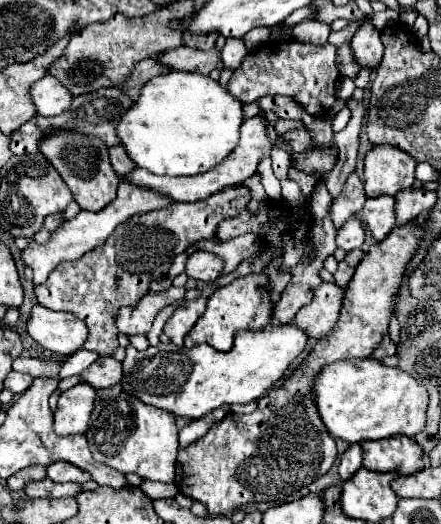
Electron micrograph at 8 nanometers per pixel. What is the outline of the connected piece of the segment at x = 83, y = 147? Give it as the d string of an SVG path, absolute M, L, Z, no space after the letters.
M65 130L43 142L39 150L47 156L47 160L55 166L63 182L69 186L73 200L81 206L81 210L97 212L103 210L109 202L113 202L119 186L119 176L113 172L107 156L107 146L99 138Z

